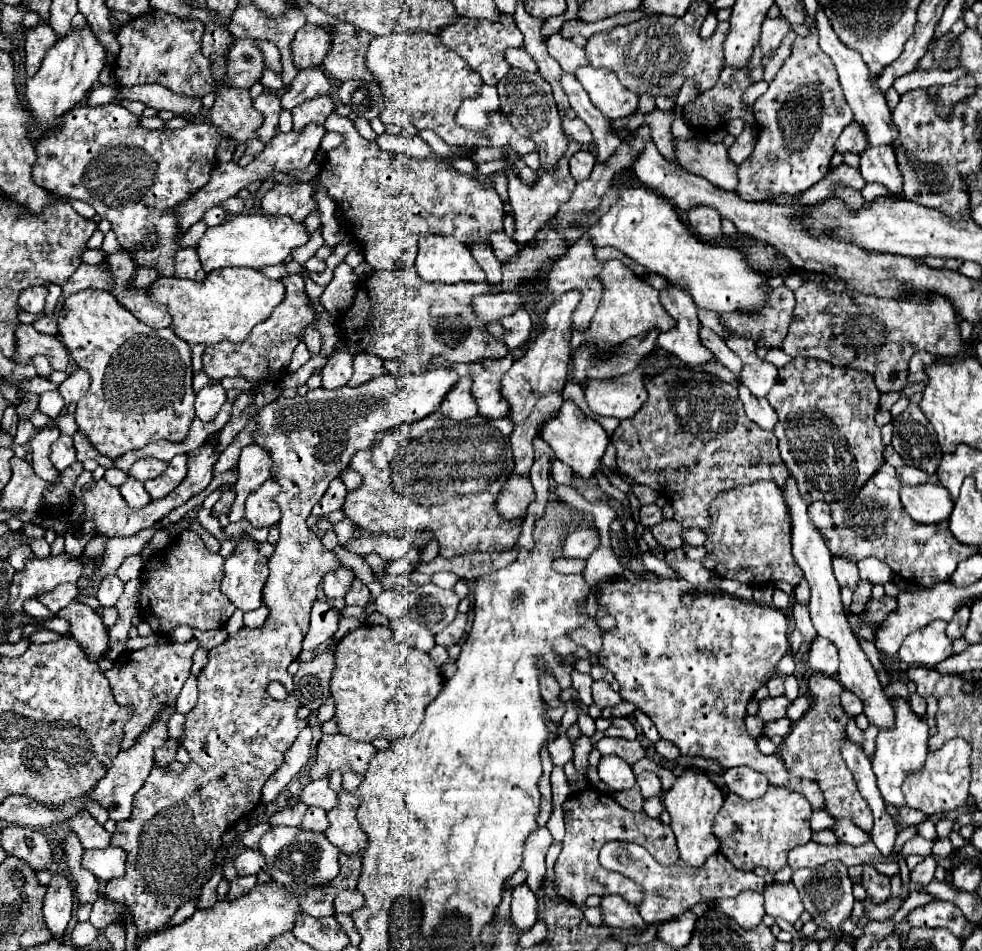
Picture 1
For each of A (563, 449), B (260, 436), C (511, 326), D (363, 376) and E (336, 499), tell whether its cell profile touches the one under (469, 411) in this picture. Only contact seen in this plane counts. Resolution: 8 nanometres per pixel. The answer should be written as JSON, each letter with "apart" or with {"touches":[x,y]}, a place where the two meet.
{"A":"apart","B":{"touches":[447,393]},"C":"apart","D":"apart","E":"apart"}

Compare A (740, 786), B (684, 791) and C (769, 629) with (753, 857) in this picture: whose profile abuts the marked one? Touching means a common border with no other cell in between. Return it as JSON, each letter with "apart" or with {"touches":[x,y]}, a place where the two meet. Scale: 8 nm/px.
{"A":{"touches":[744,797]},"B":{"touches":[713,821]},"C":{"touches":[794,791]}}

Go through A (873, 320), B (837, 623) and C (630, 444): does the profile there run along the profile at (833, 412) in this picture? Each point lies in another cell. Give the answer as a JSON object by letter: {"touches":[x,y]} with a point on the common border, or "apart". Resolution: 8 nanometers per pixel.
{"A":{"touches":[842,366]},"B":{"touches":[798,490]},"C":{"touches":[779,454]}}

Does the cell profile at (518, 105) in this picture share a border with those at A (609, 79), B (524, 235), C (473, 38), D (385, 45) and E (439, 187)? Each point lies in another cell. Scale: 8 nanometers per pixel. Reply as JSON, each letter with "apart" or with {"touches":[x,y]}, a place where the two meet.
{"A":"apart","B":{"touches":[559,159]},"C":{"touches":[504,76]},"D":{"touches":[516,130]},"E":"apart"}

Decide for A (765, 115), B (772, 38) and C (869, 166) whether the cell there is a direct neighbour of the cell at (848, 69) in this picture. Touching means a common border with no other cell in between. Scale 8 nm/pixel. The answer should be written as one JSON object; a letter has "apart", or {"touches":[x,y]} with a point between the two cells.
{"A":{"touches":[835,70]},"B":"apart","C":{"touches":[883,144]}}

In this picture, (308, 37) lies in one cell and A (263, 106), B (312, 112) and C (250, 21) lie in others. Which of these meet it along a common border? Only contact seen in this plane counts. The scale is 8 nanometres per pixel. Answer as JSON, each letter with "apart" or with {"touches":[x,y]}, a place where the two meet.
{"A":"apart","B":"apart","C":{"touches":[290,47]}}

